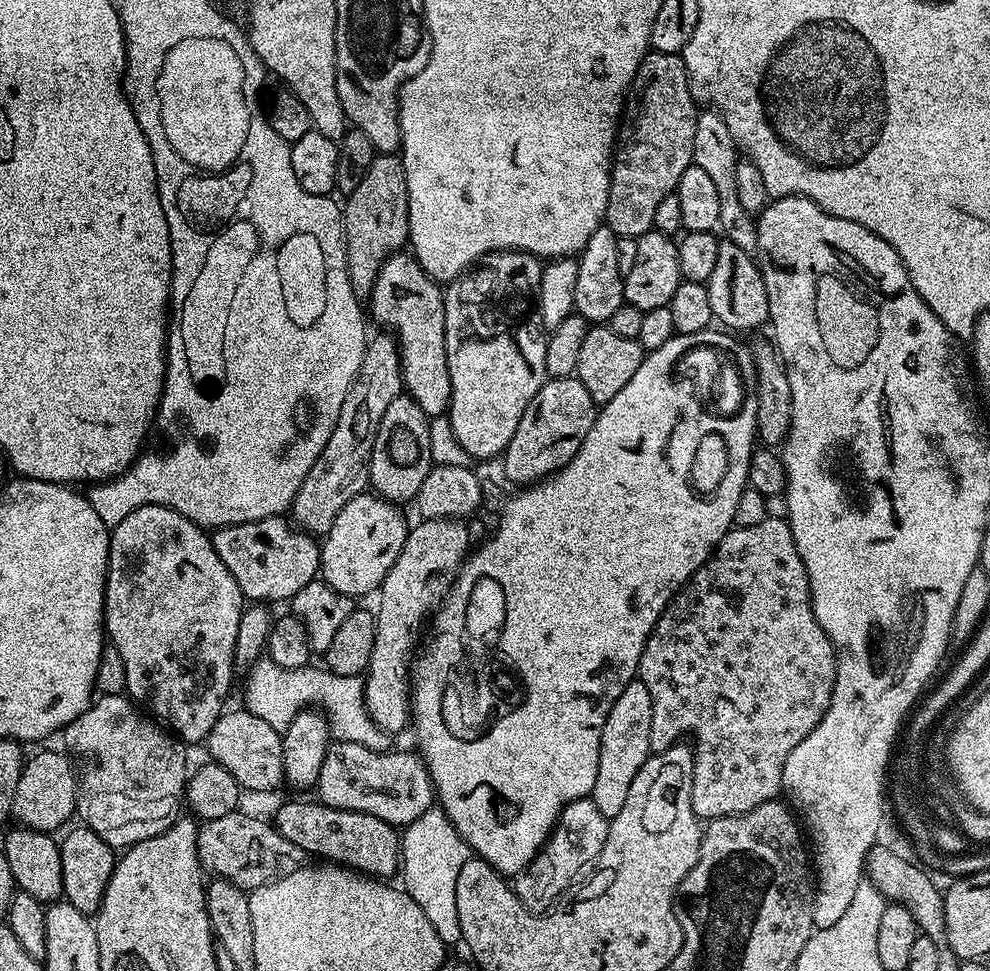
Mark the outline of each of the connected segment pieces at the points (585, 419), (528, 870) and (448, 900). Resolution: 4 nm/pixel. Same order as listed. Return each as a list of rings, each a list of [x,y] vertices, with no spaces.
[[[557,376],[545,379],[544,385],[530,398],[522,419],[518,421],[518,430],[514,438],[504,447],[504,476],[515,486],[535,484],[565,468],[578,454],[590,426],[594,426],[598,405],[590,398],[586,386],[572,376]]]
[[[590,798],[570,802],[561,810],[540,853],[514,876],[516,896],[528,912],[543,914],[549,911],[595,865],[602,854],[602,846],[606,846],[609,823]]]
[[[433,806],[422,814],[422,818],[414,818],[414,822],[403,825],[400,838],[400,862],[402,865],[402,887],[404,891],[422,906],[422,914],[430,921],[430,926],[438,930],[438,938],[446,946],[459,945],[460,927],[458,926],[458,910],[456,909],[456,887],[458,886],[458,870],[470,858],[470,849],[458,834],[458,830],[448,821],[443,808]]]

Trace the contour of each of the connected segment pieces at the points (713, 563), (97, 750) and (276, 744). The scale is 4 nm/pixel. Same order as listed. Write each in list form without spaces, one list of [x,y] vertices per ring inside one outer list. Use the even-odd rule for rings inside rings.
[[[776,514],[769,515],[767,520],[758,522],[758,526],[735,526],[729,528],[728,533],[722,538],[722,542],[718,542],[716,549],[712,551],[712,557],[698,569],[691,578],[685,582],[683,588],[672,597],[672,601],[664,607],[664,613],[658,618],[658,622],[654,626],[654,630],[649,634],[646,646],[642,650],[642,658],[638,669],[638,678],[646,686],[646,690],[650,690],[650,702],[654,706],[654,718],[650,726],[650,746],[653,753],[664,752],[673,744],[683,741],[684,736],[693,736],[696,739],[694,743],[694,774],[692,775],[692,802],[696,805],[696,815],[701,821],[717,820],[723,816],[740,816],[744,812],[754,810],[758,806],[762,806],[762,802],[767,800],[775,800],[782,792],[782,766],[786,766],[786,758],[794,750],[794,746],[798,746],[798,742],[802,742],[802,738],[806,738],[806,734],[810,734],[810,730],[814,730],[814,726],[818,726],[818,722],[822,722],[822,718],[826,714],[826,710],[832,701],[832,691],[834,690],[834,682],[836,681],[836,648],[830,642],[830,638],[826,634],[826,630],[822,630],[822,626],[818,626],[818,618],[814,618],[812,613],[812,595],[810,594],[810,582],[806,574],[806,566],[802,562],[802,558],[798,554],[798,546],[794,546],[794,534],[790,530],[787,519],[776,517]]]
[[[101,695],[93,699],[81,716],[63,728],[63,736],[65,749],[73,748],[68,750],[77,757],[80,755],[88,759],[88,773],[85,776],[83,773],[76,789],[76,816],[79,823],[94,830],[102,842],[109,844],[113,850],[131,848],[143,840],[165,835],[176,823],[182,812],[180,804],[182,808],[185,803],[184,789],[190,775],[185,745],[165,731],[155,719],[145,715],[127,695]]]
[[[239,710],[240,712],[225,711],[214,722],[206,741],[208,752],[215,763],[226,766],[230,774],[240,783],[241,789],[252,792],[272,792],[279,784],[285,783],[284,758],[282,754],[283,735],[270,726],[253,712]]]

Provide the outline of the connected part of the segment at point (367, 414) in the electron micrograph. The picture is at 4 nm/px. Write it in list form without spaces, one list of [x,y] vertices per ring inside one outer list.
[[[391,334],[373,335],[364,348],[362,366],[358,366],[358,374],[346,394],[346,402],[342,402],[342,411],[338,413],[338,422],[334,422],[334,434],[330,434],[330,442],[318,454],[314,466],[306,474],[302,486],[298,486],[298,494],[294,494],[294,502],[290,509],[290,519],[297,528],[303,528],[309,534],[323,534],[334,526],[334,518],[342,514],[342,506],[350,502],[350,498],[360,496],[369,487],[368,475],[374,450],[374,438],[378,438],[378,426],[382,426],[382,414],[386,414],[390,402],[402,394],[404,375],[400,369],[400,345]]]

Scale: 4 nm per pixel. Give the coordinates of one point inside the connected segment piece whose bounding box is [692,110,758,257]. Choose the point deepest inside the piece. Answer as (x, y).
(715, 150)

